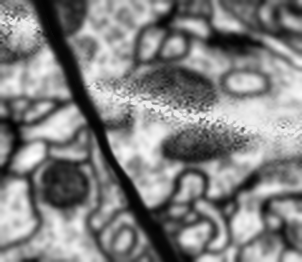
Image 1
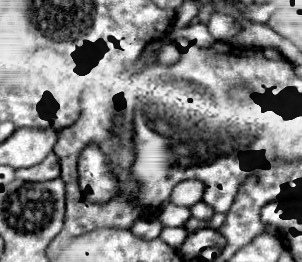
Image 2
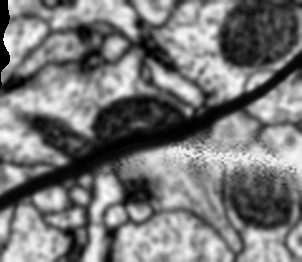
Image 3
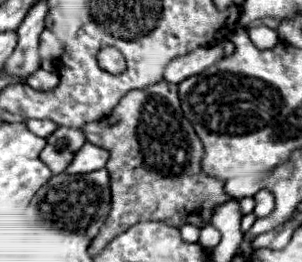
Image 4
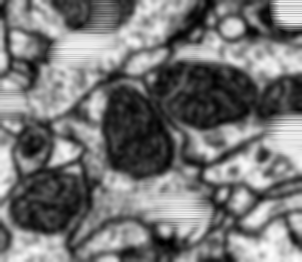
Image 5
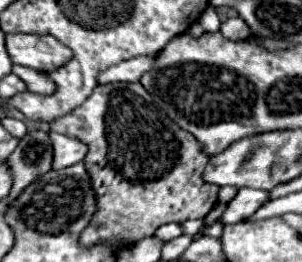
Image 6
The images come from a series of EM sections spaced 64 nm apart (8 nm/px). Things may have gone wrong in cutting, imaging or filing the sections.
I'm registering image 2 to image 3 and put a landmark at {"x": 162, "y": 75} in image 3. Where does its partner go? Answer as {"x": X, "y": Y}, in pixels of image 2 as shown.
{"x": 154, "y": 55}

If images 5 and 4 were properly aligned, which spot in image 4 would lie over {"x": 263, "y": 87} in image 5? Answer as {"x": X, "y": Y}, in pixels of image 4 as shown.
{"x": 294, "y": 100}

